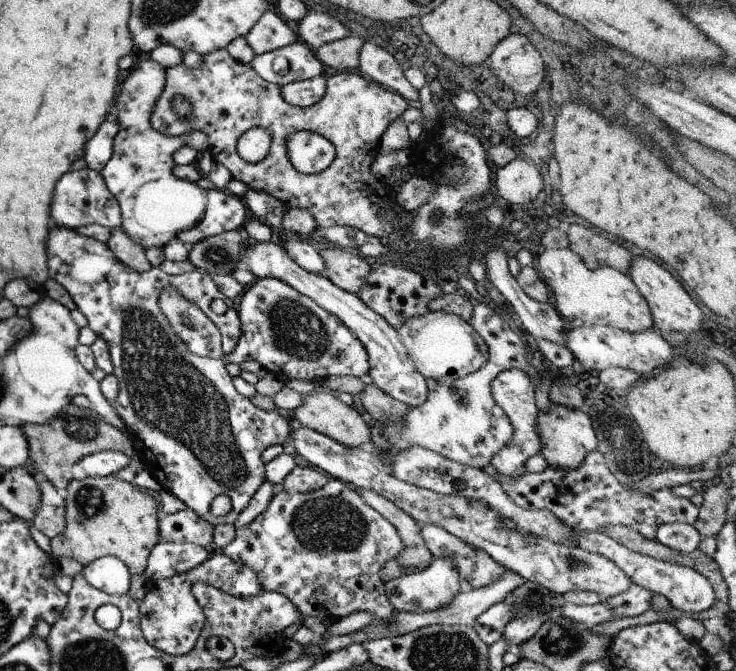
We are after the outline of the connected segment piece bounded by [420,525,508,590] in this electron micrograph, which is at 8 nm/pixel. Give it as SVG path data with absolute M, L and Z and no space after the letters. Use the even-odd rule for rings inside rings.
M420 526L420 535L435 559L450 559L464 589L475 590L487 586L508 570L493 562L486 552L450 535L441 527Z

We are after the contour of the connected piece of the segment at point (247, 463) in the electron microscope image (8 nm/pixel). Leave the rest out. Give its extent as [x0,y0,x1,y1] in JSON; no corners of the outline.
[45,224,294,526]

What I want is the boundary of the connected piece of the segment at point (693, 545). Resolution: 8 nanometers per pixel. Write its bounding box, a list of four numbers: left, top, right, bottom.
[655,523,701,553]

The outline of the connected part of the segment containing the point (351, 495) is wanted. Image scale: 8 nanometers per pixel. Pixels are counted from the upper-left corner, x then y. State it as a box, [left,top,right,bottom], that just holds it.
[222,479,403,623]

